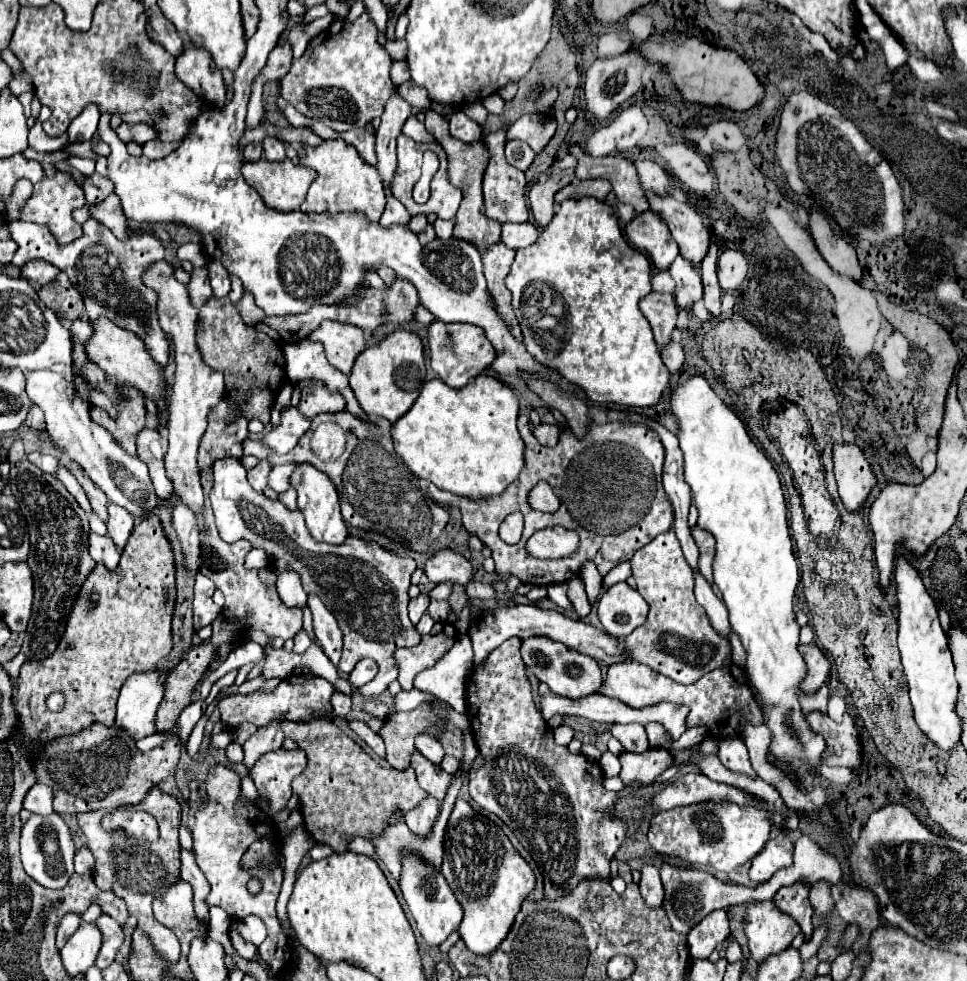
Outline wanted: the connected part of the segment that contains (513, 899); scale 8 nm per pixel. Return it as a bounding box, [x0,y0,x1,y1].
[440,798,536,954]

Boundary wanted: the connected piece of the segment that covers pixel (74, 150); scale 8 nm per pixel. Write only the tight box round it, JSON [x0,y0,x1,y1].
[62,142,99,161]

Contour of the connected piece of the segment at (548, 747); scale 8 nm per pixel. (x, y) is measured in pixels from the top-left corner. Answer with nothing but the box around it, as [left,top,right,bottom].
[468,640,626,898]

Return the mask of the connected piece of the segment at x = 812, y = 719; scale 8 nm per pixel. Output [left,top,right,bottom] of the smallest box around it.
[806,712,860,768]

